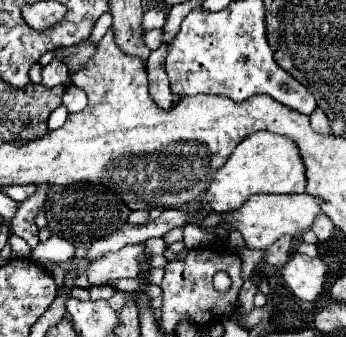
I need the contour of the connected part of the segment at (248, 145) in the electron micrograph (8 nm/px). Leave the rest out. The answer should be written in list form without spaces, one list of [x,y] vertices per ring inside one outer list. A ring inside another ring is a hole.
[[[261,130],[241,140],[241,144],[233,150],[227,164],[215,174],[207,190],[207,198],[215,212],[233,212],[253,194],[301,194],[305,192],[305,184],[305,164],[297,152],[297,144],[293,144],[287,136]]]

